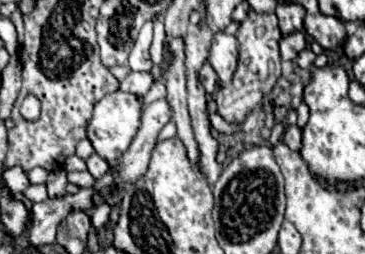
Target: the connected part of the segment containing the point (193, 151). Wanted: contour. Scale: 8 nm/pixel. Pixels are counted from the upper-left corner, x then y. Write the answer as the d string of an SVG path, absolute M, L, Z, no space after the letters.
M177 38L173 42L173 66L169 66L169 74L165 74L167 86L167 102L173 110L173 122L177 124L177 136L187 146L189 160L195 168L199 168L199 152L191 132L191 118L187 112L187 90L185 90L185 38Z

